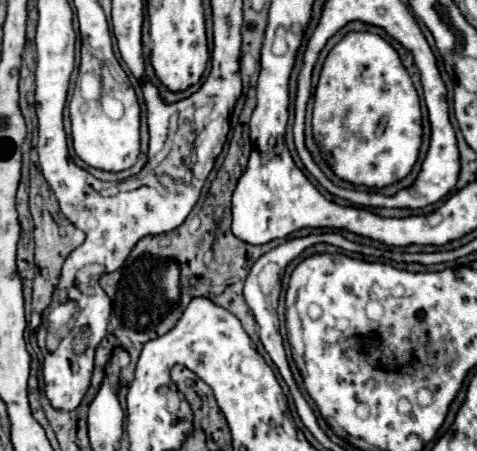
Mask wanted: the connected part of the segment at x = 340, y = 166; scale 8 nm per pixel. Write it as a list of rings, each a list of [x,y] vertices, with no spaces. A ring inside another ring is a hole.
[[[350,32],[342,38],[324,62],[312,114],[314,140],[324,154],[334,158],[334,174],[368,188],[384,188],[402,180],[416,164],[422,142],[420,126],[418,94],[398,52],[372,32]],[[378,112],[386,116],[380,126]]]

